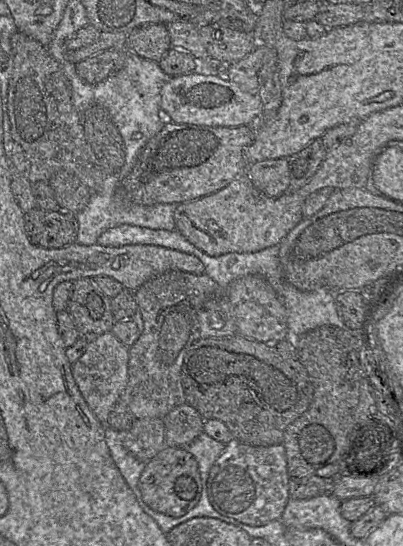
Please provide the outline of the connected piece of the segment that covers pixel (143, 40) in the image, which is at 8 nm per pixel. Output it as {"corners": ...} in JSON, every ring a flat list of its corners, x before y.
{"corners":[[146,24,133,29,128,35,127,48,142,58,159,62,171,48,167,26]]}

